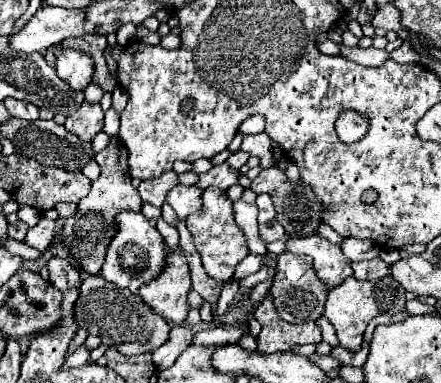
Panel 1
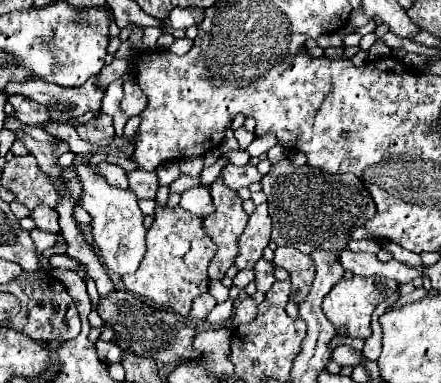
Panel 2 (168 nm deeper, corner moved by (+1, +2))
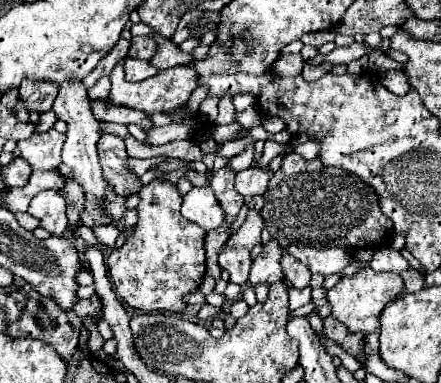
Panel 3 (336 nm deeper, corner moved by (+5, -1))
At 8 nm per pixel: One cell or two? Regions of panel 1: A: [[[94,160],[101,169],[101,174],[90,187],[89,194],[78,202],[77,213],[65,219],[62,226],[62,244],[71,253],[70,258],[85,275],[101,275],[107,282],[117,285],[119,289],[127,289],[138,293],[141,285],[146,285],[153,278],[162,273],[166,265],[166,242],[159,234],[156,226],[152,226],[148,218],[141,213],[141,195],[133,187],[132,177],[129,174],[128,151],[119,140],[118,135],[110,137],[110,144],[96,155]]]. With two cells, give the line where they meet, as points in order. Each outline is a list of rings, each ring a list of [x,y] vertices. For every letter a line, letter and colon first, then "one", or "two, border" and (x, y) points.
A: two, border (140, 212), (126, 209), (114, 217), (115, 231), (106, 245), (100, 274)

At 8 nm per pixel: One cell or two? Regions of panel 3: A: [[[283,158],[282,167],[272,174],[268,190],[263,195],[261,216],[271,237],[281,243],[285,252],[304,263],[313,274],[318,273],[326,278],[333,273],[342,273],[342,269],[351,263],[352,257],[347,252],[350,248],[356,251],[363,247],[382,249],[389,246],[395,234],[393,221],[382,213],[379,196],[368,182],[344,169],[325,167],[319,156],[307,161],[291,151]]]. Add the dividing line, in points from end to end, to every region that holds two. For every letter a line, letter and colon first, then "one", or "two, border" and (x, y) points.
A: two, border (284, 249), (290, 243), (296, 243), (321, 248), (335, 246), (346, 250)

